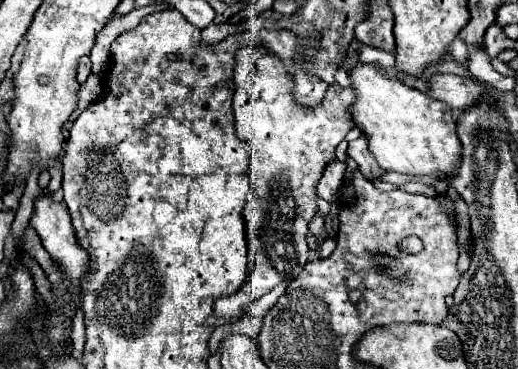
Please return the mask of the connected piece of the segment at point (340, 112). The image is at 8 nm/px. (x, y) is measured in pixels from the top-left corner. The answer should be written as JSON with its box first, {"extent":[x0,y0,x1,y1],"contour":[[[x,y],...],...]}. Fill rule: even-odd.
{"extent":[215,45,353,319],"contour":[[[245,45],[245,47],[239,47],[239,49],[237,49],[237,61],[235,61],[235,69],[233,69],[233,81],[235,81],[235,95],[233,95],[235,133],[237,133],[237,137],[239,137],[241,141],[245,141],[245,143],[251,147],[251,153],[253,153],[253,167],[249,169],[249,177],[251,177],[251,185],[257,185],[257,189],[251,189],[251,195],[249,195],[249,201],[247,201],[247,207],[245,207],[247,241],[249,241],[249,253],[253,253],[255,267],[253,267],[253,271],[251,271],[251,275],[249,275],[245,287],[239,289],[239,293],[235,293],[235,295],[231,295],[231,297],[221,297],[221,299],[215,301],[215,313],[217,313],[221,319],[227,319],[227,317],[241,317],[241,315],[245,313],[247,305],[249,305],[255,297],[261,297],[261,295],[269,293],[275,285],[279,285],[279,283],[285,281],[285,279],[289,279],[289,281],[295,279],[295,277],[303,271],[305,263],[309,261],[309,259],[307,259],[307,255],[309,255],[309,247],[307,247],[307,233],[309,233],[309,227],[307,227],[307,225],[309,225],[311,217],[313,217],[315,211],[317,211],[317,189],[315,189],[315,185],[319,183],[319,179],[321,179],[325,167],[335,159],[335,149],[337,149],[337,145],[345,139],[347,131],[353,129],[351,117],[349,117],[349,113],[347,113],[347,105],[353,103],[353,91],[351,91],[349,87],[341,87],[339,83],[333,83],[333,85],[329,85],[329,89],[327,89],[323,101],[321,101],[317,107],[305,107],[305,105],[301,105],[301,103],[297,103],[295,97],[293,97],[293,79],[291,79],[289,69],[281,63],[281,59],[279,59],[273,51],[269,51],[269,49],[263,47],[263,45]]]}

